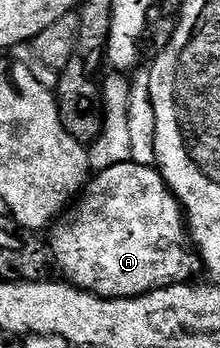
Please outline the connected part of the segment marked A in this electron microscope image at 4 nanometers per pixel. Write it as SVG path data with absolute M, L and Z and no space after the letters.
M131 160L122 163L118 167L110 167L104 173L96 173L89 180L86 192L79 198L75 209L76 218L65 216L63 219L57 220L50 229L50 234L52 233L52 237L50 236L52 253L55 262L58 264L59 272L60 269L64 272L63 280L67 284L75 285L78 289L85 289L86 292L93 293L99 297L140 297L143 293L149 293L155 289L165 289L171 285L183 285L191 282L193 279L199 278L196 276L202 273L200 254L190 236L189 230L186 228L186 214L180 202L176 200L172 190L168 188L168 184L153 166L138 165Z

